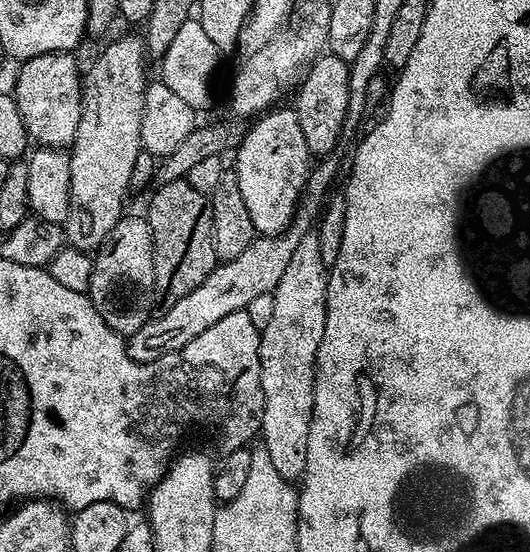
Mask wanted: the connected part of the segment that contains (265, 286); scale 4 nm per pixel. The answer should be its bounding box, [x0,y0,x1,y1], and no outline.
[127,156,340,362]

